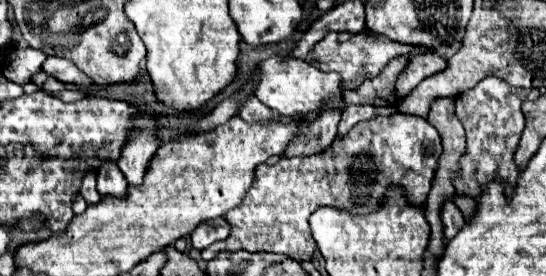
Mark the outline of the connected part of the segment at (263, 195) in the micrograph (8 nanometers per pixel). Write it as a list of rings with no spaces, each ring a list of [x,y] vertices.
[[[390,114],[376,116],[354,126],[344,138],[336,138],[332,148],[316,156],[280,158],[278,164],[260,164],[254,182],[242,204],[226,214],[230,236],[202,250],[204,260],[216,258],[220,252],[278,252],[294,260],[310,260],[316,242],[308,228],[308,216],[318,204],[336,204],[352,208],[352,212],[370,212],[378,206],[384,186],[402,184],[408,200],[416,206],[426,202],[432,178],[442,154],[442,142],[436,128],[420,116]]]

